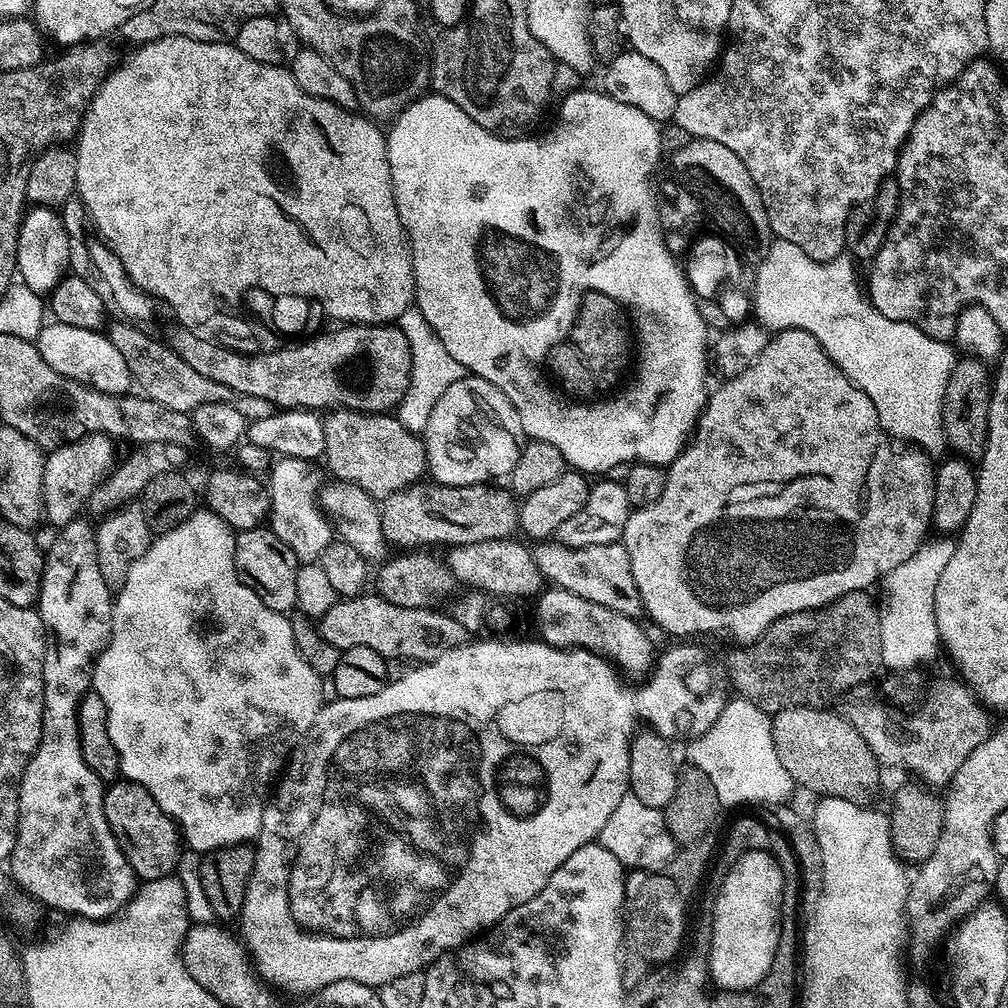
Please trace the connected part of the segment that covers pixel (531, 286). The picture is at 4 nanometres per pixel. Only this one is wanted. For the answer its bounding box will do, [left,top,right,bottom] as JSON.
[386,91,710,474]

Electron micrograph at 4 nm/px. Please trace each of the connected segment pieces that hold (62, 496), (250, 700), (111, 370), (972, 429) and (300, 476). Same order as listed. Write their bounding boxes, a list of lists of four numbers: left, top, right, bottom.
[[44,432,117,526],[92,510,326,854],[34,320,132,395],[942,358,992,462],[266,456,334,562]]

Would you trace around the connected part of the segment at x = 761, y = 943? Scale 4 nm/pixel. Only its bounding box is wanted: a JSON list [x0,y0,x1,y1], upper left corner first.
[706,851,784,992]

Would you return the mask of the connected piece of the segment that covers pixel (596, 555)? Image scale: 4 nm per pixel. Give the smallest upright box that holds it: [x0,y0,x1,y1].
[534,542,645,618]

